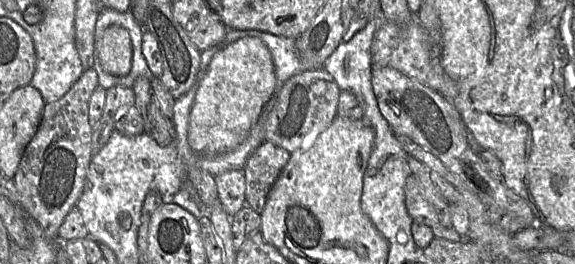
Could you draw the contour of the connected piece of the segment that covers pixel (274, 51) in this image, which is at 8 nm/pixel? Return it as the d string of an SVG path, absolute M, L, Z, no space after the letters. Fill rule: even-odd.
M242 30L242 32L247 32L249 35L239 36L235 41L246 36L258 37L267 45L273 58L276 72L276 86L272 97L263 108L267 119L284 83L293 75L307 70L306 64L300 56L296 46L296 39L258 30Z

